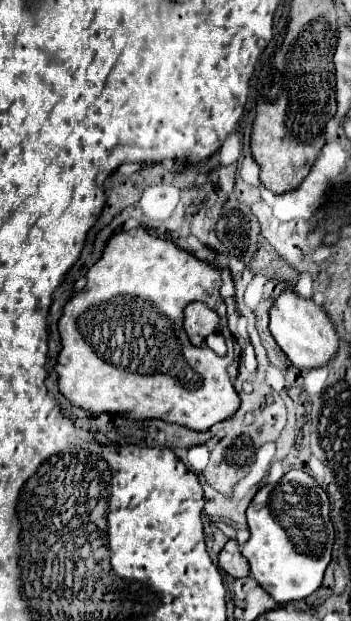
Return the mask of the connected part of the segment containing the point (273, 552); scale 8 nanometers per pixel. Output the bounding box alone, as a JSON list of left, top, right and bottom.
[242,471,334,603]

